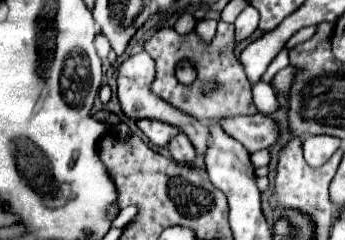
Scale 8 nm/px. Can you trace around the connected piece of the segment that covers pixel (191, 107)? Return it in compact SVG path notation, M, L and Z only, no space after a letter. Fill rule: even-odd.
M220 20L220 28L216 32L216 38L210 44L204 44L194 32L180 36L174 28L162 28L146 42L146 52L156 62L156 80L154 80L154 92L162 96L172 106L180 108L182 112L202 120L220 120L220 118L236 118L236 116L254 116L258 114L258 108L254 106L250 82L246 80L244 66L234 56L234 26ZM178 60L194 60L194 66L198 68L198 78L194 84L184 86L174 76L174 64Z

